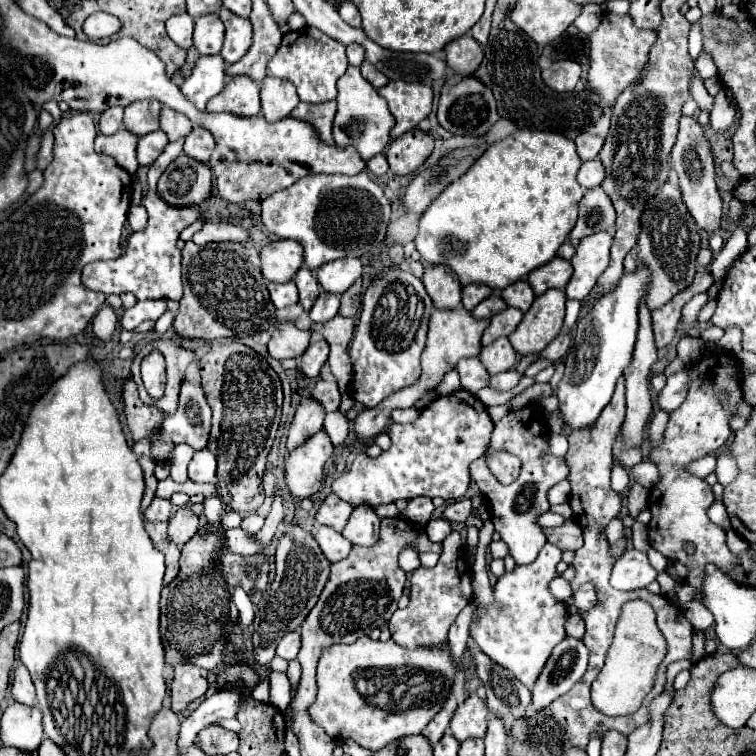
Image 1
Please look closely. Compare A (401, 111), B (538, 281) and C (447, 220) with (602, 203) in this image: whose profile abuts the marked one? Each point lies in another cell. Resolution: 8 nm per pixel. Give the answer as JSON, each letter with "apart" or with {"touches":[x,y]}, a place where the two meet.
{"A":"apart","B":"apart","C":{"touches":[577,213]}}

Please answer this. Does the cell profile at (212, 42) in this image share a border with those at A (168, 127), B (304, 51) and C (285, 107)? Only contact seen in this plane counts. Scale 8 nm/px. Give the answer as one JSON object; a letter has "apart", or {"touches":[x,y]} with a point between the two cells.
{"A":"apart","B":"apart","C":"apart"}

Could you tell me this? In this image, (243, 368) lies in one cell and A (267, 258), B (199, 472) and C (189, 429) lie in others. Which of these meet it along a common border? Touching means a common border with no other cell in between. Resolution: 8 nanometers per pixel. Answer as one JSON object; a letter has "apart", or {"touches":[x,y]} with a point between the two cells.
{"A":"apart","B":{"touches":[216,463]},"C":{"touches":[211,413]}}

